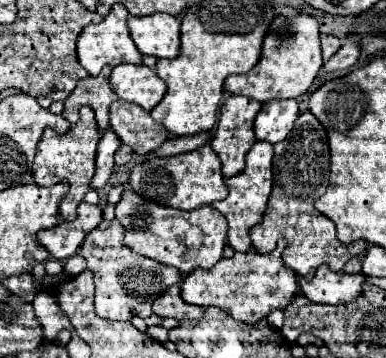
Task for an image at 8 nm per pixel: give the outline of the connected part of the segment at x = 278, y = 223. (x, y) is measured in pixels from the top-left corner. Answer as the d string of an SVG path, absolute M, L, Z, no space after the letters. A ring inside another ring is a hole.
M305 111L297 117L297 123L287 139L273 145L273 193L267 203L267 211L261 223L251 229L253 247L261 253L269 253L277 239L285 237L287 247L283 251L283 261L291 267L297 275L311 277L319 265L329 265L331 271L341 271L345 263L367 249L365 241L355 243L341 243L337 239L337 231L329 217L321 215L315 209L315 201L327 191L329 187L329 143L327 131L315 119L311 111Z

